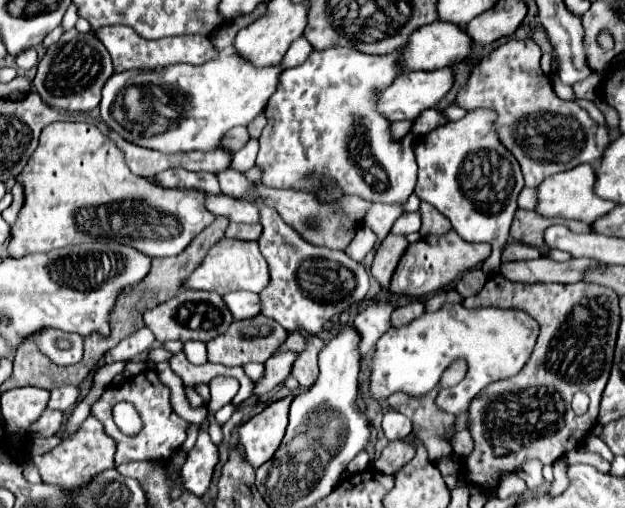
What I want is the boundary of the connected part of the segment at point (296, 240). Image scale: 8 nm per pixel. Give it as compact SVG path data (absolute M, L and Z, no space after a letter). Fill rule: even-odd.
M259 197L253 201L253 205L259 209L263 233L259 237L259 247L263 257L269 263L271 283L261 297L263 315L275 319L281 323L289 333L305 331L309 335L317 335L323 325L333 317L349 309L349 305L363 301L369 291L369 273L367 269L347 257L343 251L337 249L323 249L317 245L311 245L295 233L281 217L265 205Z

